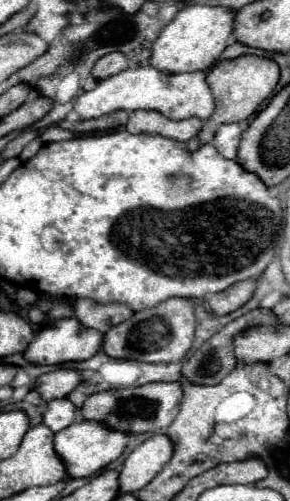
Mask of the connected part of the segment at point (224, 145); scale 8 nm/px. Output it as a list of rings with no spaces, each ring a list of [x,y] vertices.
[[[231,123],[231,125],[221,125],[215,139],[213,139],[213,147],[219,151],[221,157],[225,159],[235,159],[237,157],[237,145],[241,139],[241,127]]]

